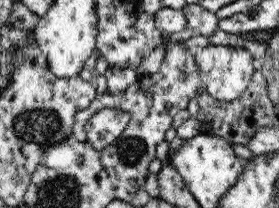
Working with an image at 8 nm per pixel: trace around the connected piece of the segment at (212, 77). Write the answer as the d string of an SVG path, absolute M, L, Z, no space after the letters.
M209 44L194 58L204 85L204 91L219 101L237 99L248 88L251 76L256 72L253 67L254 55L244 47Z

